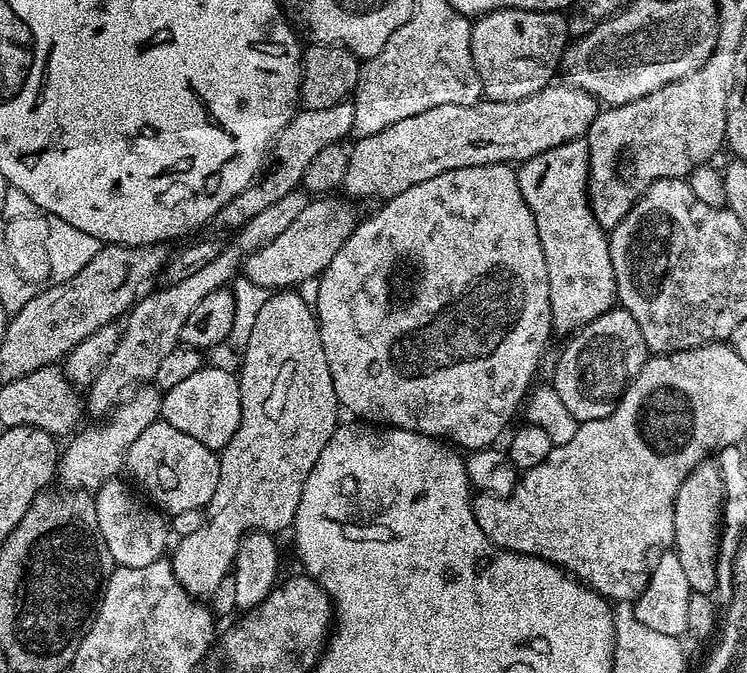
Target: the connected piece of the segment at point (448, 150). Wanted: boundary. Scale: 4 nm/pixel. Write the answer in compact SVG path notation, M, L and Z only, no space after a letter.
M564 82L553 83L538 95L525 100L498 102L484 98L480 103L470 106L434 106L434 110L414 114L414 118L402 118L394 122L378 134L359 137L355 141L357 144L351 145L342 188L352 196L377 196L377 201L383 202L393 200L402 194L402 190L410 190L410 186L418 182L438 178L438 174L446 174L455 168L523 162L571 140L581 139L594 122L597 111L596 97Z

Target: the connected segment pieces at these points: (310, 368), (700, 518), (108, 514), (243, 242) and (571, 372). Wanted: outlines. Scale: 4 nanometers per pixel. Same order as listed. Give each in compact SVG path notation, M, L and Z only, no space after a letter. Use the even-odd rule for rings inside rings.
M276 290L258 312L254 330L248 344L242 349L244 365L238 371L240 381L240 421L234 438L219 449L220 473L217 489L206 507L204 525L194 534L179 537L176 549L170 552L176 580L193 598L208 598L219 582L233 571L240 539L248 532L279 534L283 528L291 529L296 523L298 502L302 498L302 486L314 462L326 450L326 442L335 434L341 423L340 399L334 394L334 382L330 366L326 366L326 350L322 350L320 322L313 305L296 290Z
M705 462L700 464L685 480L678 490L674 502L674 526L676 527L676 538L674 551L678 562L682 562L682 570L686 573L686 582L690 582L693 592L706 592L709 594L717 591L717 560L720 556L720 539L722 517L724 515L725 487L724 475L721 469Z
M109 478L95 489L98 530L102 530L102 538L106 538L106 550L110 550L113 565L121 568L150 566L150 562L161 559L169 547L168 528L164 525L164 516L155 507L147 508L122 481Z
M295 190L271 203L266 210L250 218L248 222L235 231L232 241L221 247L216 258L206 263L202 270L197 270L190 278L182 282L160 287L160 290L145 293L134 304L125 319L118 346L114 354L107 359L104 368L88 386L84 398L87 413L91 416L105 417L121 400L125 399L138 385L153 379L160 363L169 352L180 344L180 336L186 320L194 314L198 302L208 294L220 288L231 285L237 279L238 273L245 267L245 260L254 251L252 240L267 242L278 237L285 229L292 225L294 218L301 214L309 204L309 193L304 190ZM152 292L152 293L151 293Z
M614 306L606 314L594 318L585 328L571 337L572 340L560 356L560 364L556 368L556 374L551 385L555 388L558 398L566 405L566 410L574 414L578 422L606 418L616 409L616 404L628 388L628 383L640 373L643 366L650 359L650 353L646 346L646 338L642 336L642 326L622 307Z

